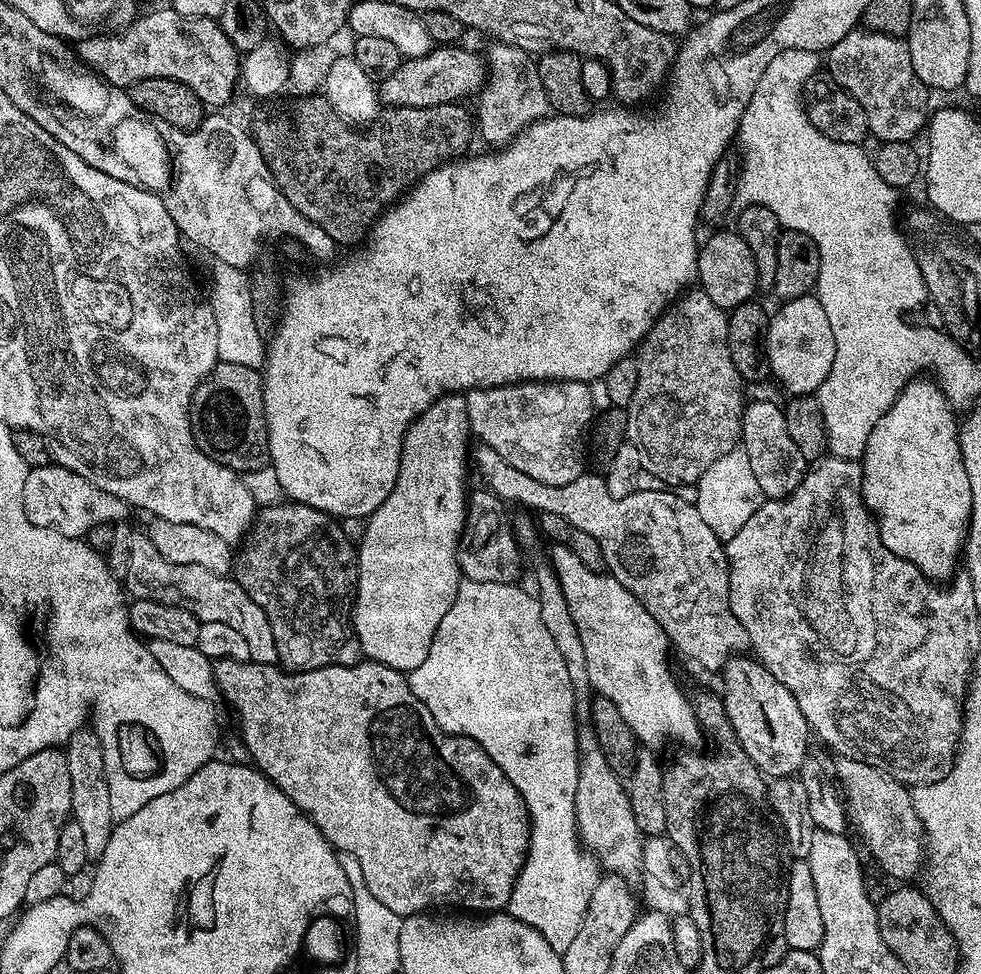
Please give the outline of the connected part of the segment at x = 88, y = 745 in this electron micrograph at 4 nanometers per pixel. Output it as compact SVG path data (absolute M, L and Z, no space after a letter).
M85 726L69 738L66 745L66 766L70 770L71 819L76 820L82 830L89 861L95 862L100 859L102 850L106 850L106 842L110 842L114 821L110 814L110 793L102 746L98 734L91 727Z

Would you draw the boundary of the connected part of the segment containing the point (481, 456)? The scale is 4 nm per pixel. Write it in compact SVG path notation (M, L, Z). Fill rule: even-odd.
M480 444L474 452L474 468L480 471L480 476L485 480L487 491L492 492L500 500L512 504L525 504L525 509L533 510L537 513L545 512L546 514L558 514L558 518L566 518L566 522L570 522L570 526L578 526L578 530L586 530L586 534L590 534L590 538L594 538L598 542L598 546L602 546L602 554L606 554L606 571L608 575L613 576L618 582L622 582L622 586L626 586L626 590L630 590L630 594L634 594L634 598L638 598L638 602L642 602L642 606L646 606L646 610L650 610L650 614L654 618L654 622L658 622L658 626L662 626L662 630L668 635L669 645L673 649L676 648L688 660L693 660L696 664L701 664L708 672L719 673L724 667L727 660L732 659L737 654L744 654L749 651L748 635L742 626L742 622L738 622L738 618L734 618L734 614L730 610L730 602L728 601L728 553L726 551L725 541L718 539L714 534L714 530L710 530L710 526L706 526L702 514L698 514L695 504L683 501L672 490L663 492L640 492L630 493L626 498L614 498L614 494L610 494L610 490L606 486L603 475L591 476L585 474L574 478L574 482L566 482L566 486L546 486L546 482L538 482L538 478L530 478L530 474L522 474L522 470L518 470L515 466L510 466L510 462L506 462L506 458L502 458L502 454L490 450L490 446Z

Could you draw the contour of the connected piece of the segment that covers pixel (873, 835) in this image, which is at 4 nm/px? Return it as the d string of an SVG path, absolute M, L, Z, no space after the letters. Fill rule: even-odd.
M847 758L837 759L836 776L846 801L847 819L860 831L868 852L896 882L912 882L921 875L926 860L924 827L914 810L909 785L902 784L880 768Z

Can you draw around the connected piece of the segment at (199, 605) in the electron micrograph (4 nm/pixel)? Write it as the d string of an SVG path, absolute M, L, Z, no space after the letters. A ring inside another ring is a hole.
M133 531L130 538L130 563L123 583L137 600L182 606L193 612L201 624L226 622L226 626L234 626L234 630L238 630L238 634L242 634L242 638L246 638L246 643L250 645L250 654L255 663L277 663L278 646L274 642L274 630L270 630L270 622L262 606L258 606L258 602L254 602L254 598L250 598L250 594L242 590L236 579L210 574L210 570L202 566L182 566L167 561L143 531Z

